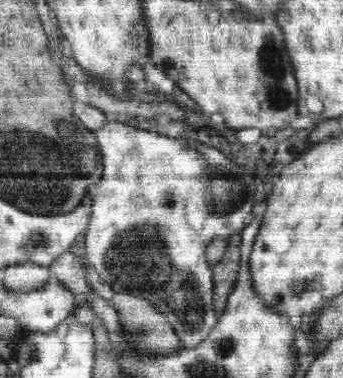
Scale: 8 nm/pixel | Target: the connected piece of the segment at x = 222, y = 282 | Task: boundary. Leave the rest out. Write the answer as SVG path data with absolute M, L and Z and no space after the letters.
M241 232L229 238L228 243L227 251L223 253L222 259L212 267L213 300L217 319L224 312L229 295L233 293L241 263Z

